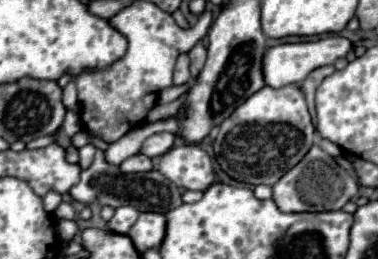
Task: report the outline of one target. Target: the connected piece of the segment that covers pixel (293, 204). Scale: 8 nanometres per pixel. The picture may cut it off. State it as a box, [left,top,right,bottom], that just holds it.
[272,146,358,212]

